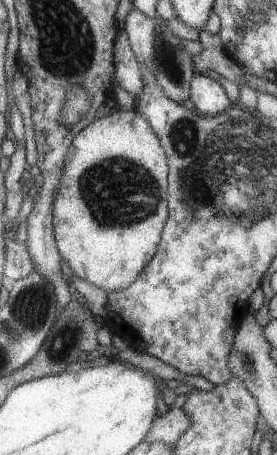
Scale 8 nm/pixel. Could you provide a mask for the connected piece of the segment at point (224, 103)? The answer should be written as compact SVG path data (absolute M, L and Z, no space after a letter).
M195 72L190 80L189 99L197 115L213 117L232 106L218 81Z

